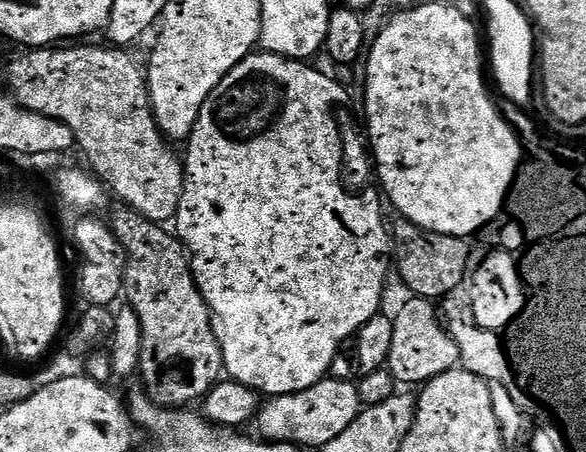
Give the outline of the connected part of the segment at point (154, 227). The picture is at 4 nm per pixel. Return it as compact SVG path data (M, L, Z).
M119 203L116 206L111 213L111 219L109 218L109 228L126 250L126 269L123 277L125 301L127 297L126 304L140 320L138 376L141 375L147 380L147 385L151 388L150 396L158 404L169 409L194 406L194 401L195 404L202 402L219 384L225 370L221 347L213 331L211 308L205 303L195 282L187 246L170 228L164 227L158 221L151 221L148 217L142 217L130 205Z

